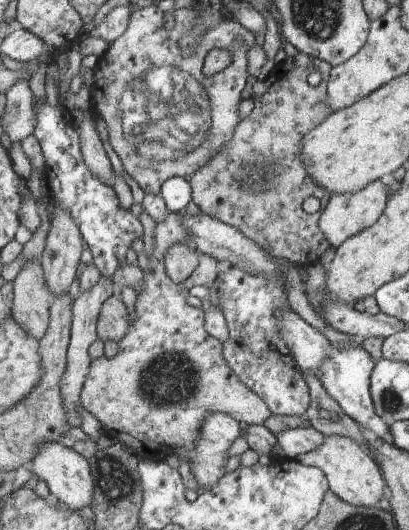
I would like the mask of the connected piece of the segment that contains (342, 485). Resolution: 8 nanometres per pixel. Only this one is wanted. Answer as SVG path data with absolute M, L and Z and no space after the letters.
M326 435L324 445L310 453L303 453L297 460L310 467L321 468L329 481L330 490L349 504L358 507L378 507L385 486L388 486L380 465L376 463L367 450L347 436Z

